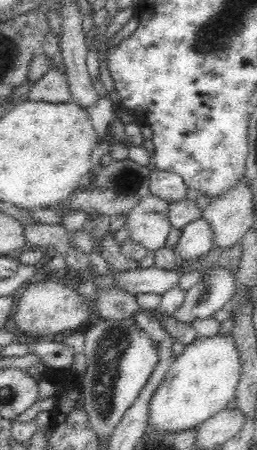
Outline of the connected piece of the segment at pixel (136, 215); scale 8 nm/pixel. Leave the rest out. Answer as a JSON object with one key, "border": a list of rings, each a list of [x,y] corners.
{"border":[[[149,194],[127,214],[125,226],[129,230],[129,237],[149,252],[166,247],[166,238],[171,230],[167,214],[169,203]]]}

